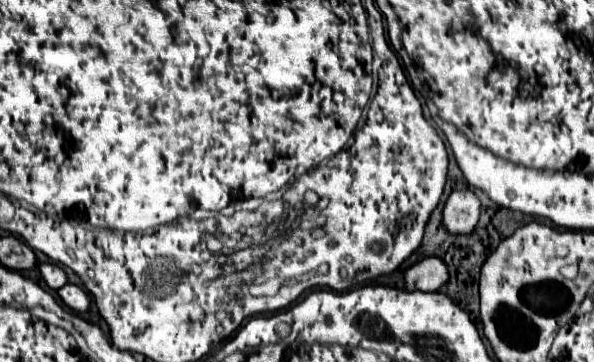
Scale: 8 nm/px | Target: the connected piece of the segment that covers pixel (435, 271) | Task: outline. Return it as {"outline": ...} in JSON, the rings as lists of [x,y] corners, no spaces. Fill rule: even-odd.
{"outline":[[[425,257],[405,271],[405,291],[437,291],[447,279],[445,263],[437,257]]]}

